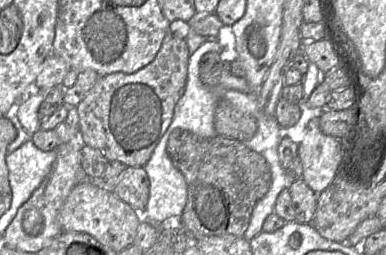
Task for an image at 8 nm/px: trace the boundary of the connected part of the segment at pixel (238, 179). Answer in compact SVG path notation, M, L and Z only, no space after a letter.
M176 129L170 134L167 152L187 185L187 201L179 221L190 239L225 235L244 237L255 205L272 184L266 159L239 140L221 135L203 138L184 129Z

